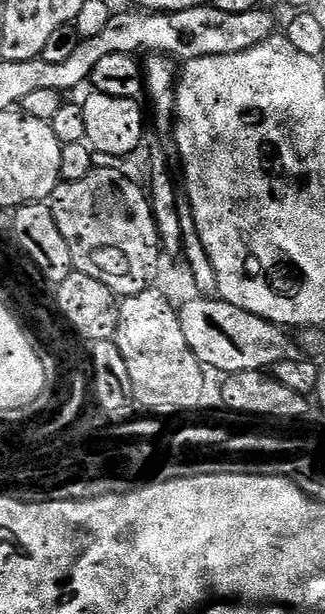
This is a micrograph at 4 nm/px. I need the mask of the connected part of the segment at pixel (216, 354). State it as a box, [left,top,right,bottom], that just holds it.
[178,295,288,374]

